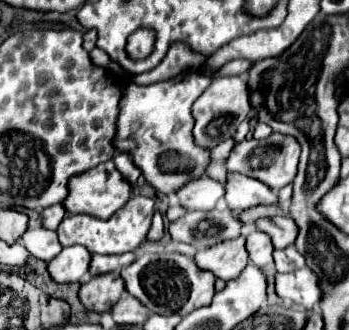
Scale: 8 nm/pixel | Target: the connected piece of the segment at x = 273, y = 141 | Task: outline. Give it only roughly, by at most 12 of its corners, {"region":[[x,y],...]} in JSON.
{"region":[[271,133],[229,153],[231,173],[255,177],[273,191],[297,173],[299,141]]}

